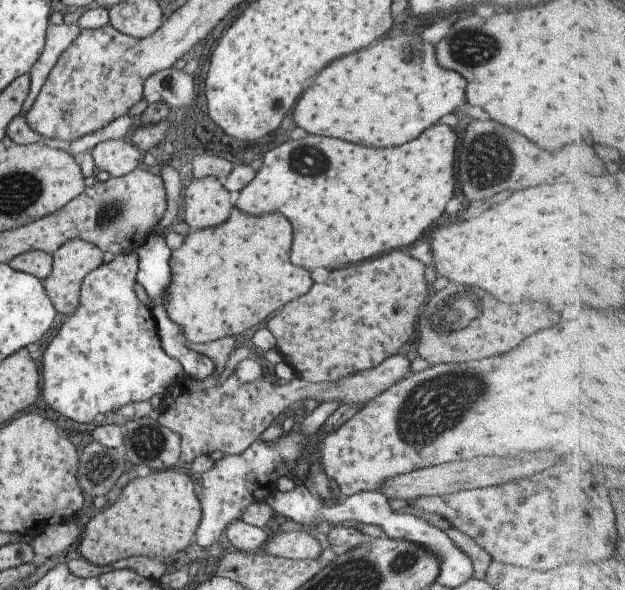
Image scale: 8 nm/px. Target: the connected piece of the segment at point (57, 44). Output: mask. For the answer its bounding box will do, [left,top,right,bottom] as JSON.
[20,23,80,114]

